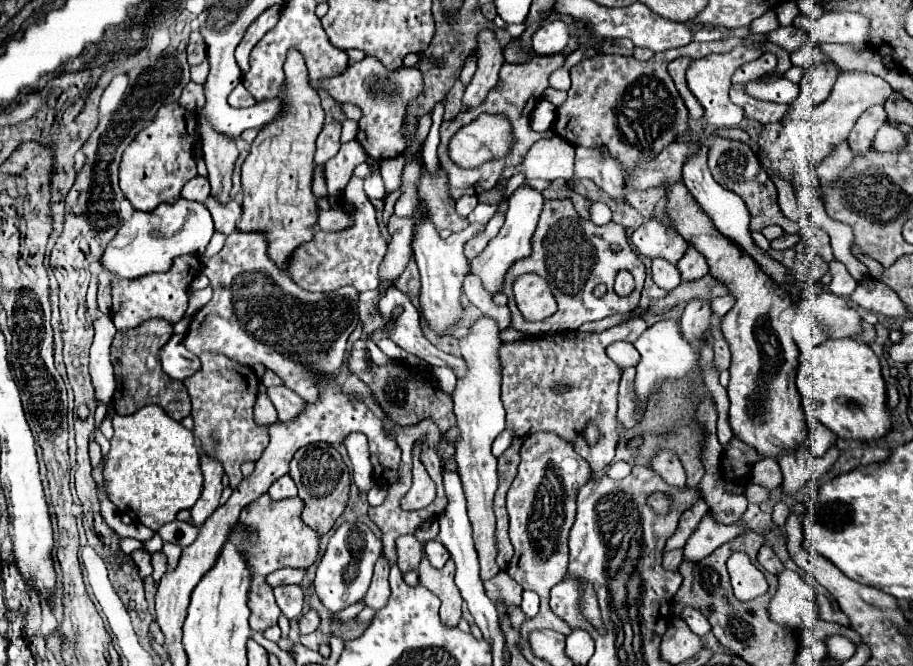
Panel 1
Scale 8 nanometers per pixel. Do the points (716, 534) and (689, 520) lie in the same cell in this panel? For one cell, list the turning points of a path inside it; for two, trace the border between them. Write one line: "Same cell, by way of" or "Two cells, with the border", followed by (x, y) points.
Two cells, with the border (684, 549), (688, 539), (692, 536), (694, 531), (696, 531), (700, 522), (705, 517), (706, 513), (709, 512)

